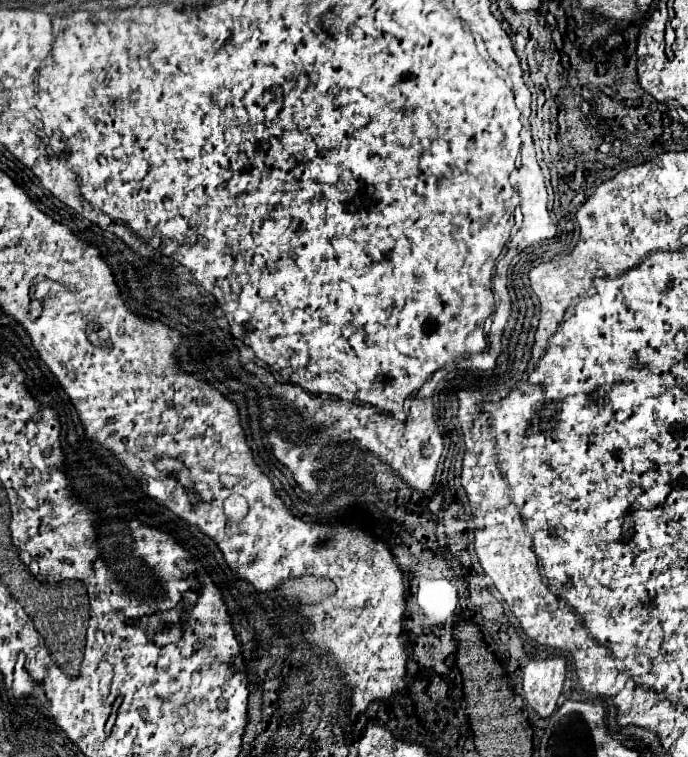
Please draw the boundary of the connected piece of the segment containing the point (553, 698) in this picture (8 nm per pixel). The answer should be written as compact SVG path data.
M546 658L530 660L524 668L524 696L528 704L542 716L550 716L556 710L566 680L566 660Z

